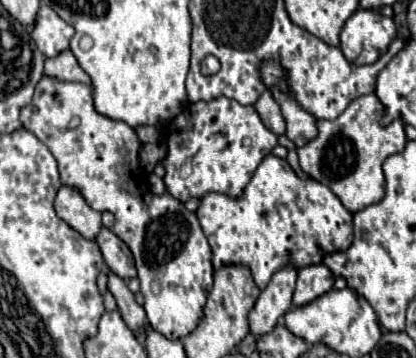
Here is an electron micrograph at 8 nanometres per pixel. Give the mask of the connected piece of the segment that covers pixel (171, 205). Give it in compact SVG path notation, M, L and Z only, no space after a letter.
M43 77L41 83L35 87L33 101L21 109L21 123L23 129L31 131L39 141L43 141L49 151L53 153L61 183L71 185L81 191L85 201L95 211L111 211L115 215L113 233L123 239L133 257L137 267L137 277L141 281L141 295L145 297L145 313L151 329L161 333L163 337L177 341L187 337L197 323L203 319L203 309L207 303L207 295L213 287L213 265L211 265L211 247L207 237L201 231L199 219L195 213L187 211L181 201L173 197L159 197L149 193L147 183L143 179L143 171L139 169L139 151L141 141L133 127L121 121L113 121L103 117L95 111L91 99L91 87L85 83L63 83L51 77Z

